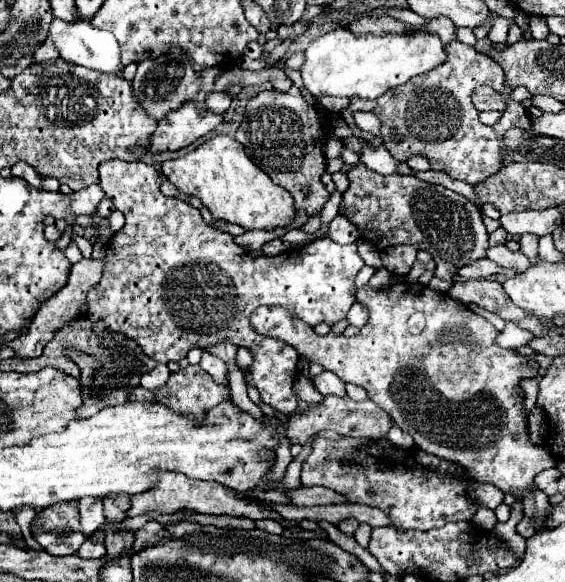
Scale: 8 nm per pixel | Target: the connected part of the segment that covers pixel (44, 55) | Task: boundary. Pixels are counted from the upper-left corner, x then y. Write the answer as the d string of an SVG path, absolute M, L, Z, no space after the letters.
M46 38L44 44L34 52L34 60L36 60L36 64L46 62L46 60L54 60L56 56L58 56L58 52L56 52L56 48L54 48L54 44L52 44L50 38Z

